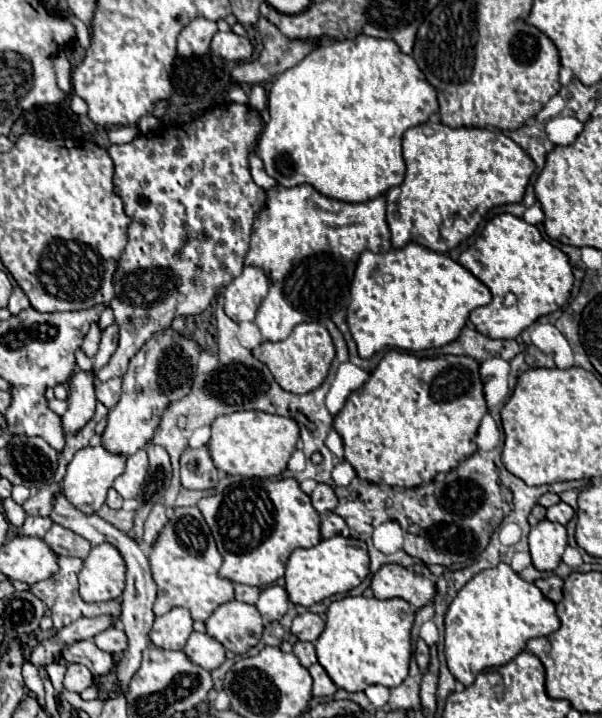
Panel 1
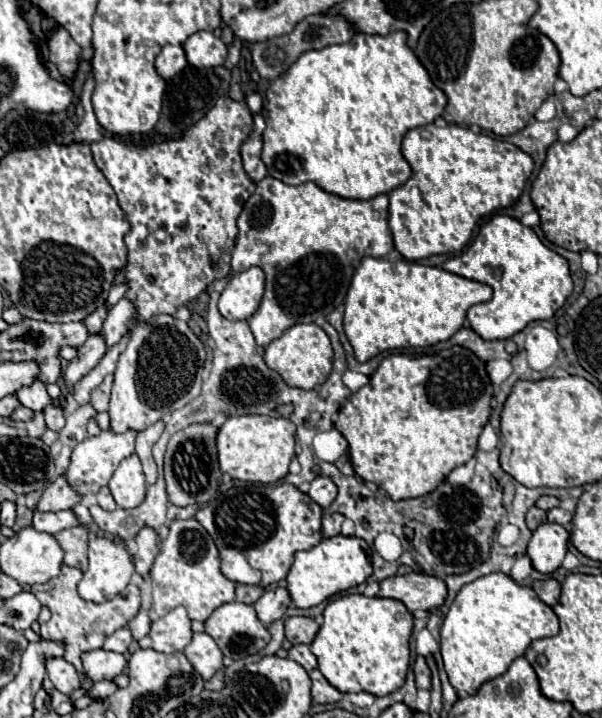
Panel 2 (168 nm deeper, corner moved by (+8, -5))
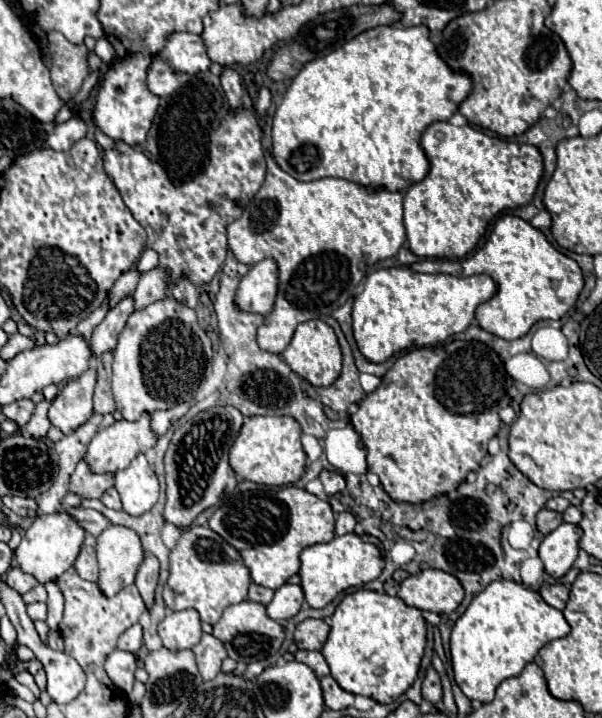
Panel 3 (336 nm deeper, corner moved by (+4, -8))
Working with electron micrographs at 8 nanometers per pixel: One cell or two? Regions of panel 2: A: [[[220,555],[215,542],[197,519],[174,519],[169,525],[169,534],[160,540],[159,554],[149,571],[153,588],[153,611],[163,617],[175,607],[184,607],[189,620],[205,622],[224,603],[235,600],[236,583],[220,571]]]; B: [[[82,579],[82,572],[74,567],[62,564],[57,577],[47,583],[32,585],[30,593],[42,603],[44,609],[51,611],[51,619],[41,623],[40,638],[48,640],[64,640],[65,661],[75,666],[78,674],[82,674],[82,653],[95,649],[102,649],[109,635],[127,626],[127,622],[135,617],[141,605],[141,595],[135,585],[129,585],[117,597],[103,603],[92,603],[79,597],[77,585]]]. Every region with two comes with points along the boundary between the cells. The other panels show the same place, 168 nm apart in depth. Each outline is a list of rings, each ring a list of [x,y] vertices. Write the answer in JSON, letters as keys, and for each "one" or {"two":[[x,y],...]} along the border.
{"A":"one","B":"one"}

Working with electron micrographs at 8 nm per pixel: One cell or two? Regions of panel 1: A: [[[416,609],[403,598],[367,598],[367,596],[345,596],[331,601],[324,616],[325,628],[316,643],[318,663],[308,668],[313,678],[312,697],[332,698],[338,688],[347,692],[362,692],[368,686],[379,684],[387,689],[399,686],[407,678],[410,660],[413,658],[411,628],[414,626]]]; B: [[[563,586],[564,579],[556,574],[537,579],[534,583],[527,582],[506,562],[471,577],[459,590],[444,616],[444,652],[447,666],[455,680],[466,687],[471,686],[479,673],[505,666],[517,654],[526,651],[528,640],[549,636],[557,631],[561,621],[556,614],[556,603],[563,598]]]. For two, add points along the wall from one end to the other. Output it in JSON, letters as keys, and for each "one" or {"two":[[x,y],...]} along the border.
{"A":{"two":[[318,662],[328,675],[338,687]]},"B":{"two":[[534,583],[544,594],[555,603]]}}

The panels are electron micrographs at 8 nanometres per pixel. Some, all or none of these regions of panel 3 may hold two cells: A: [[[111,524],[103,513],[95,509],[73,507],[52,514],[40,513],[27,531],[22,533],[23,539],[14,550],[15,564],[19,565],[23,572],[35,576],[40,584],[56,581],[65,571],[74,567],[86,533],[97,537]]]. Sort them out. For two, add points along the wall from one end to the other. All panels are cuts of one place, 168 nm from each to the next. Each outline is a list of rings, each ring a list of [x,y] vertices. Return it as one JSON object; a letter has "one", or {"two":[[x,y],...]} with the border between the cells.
{"A":{"two":[[65,510],[76,520],[86,532]]}}

